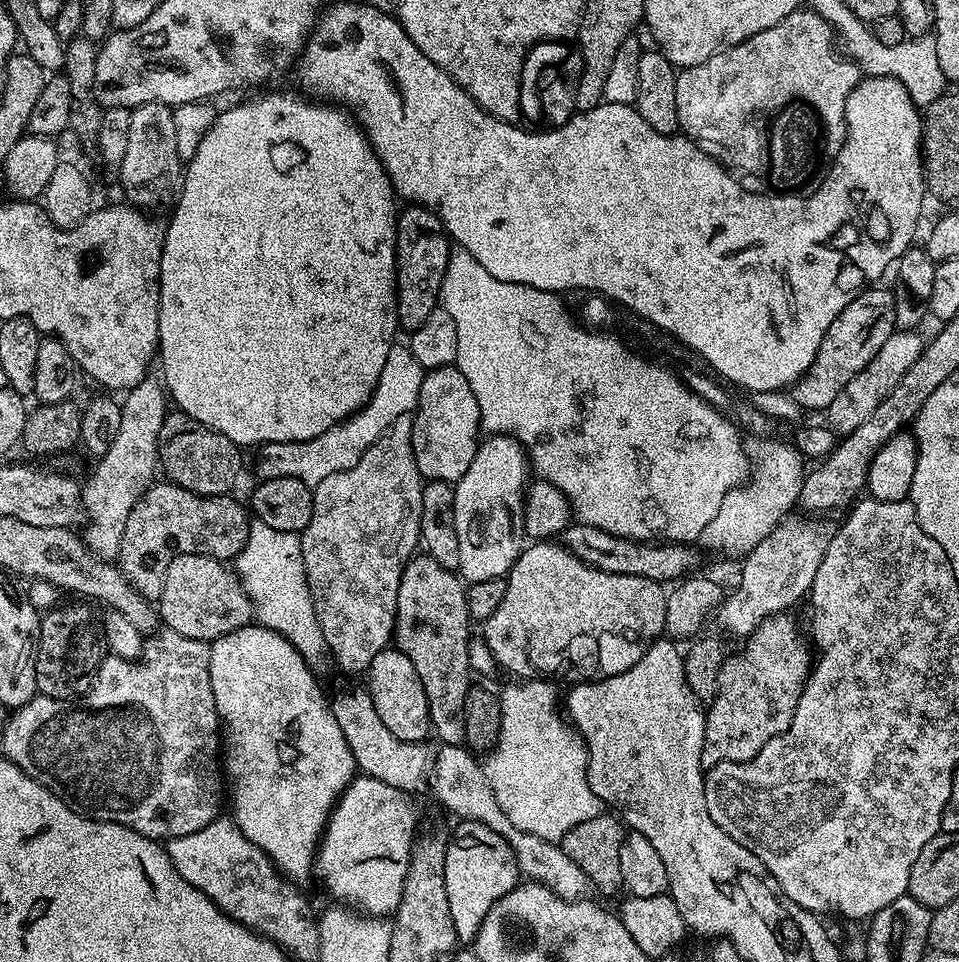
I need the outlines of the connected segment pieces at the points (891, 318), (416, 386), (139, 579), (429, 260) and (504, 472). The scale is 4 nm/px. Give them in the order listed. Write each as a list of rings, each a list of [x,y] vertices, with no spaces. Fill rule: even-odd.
[[[869,286],[859,292],[854,302],[850,302],[850,306],[846,306],[846,310],[842,310],[842,314],[834,318],[834,322],[830,322],[830,330],[826,330],[826,338],[822,338],[822,346],[818,346],[818,354],[810,370],[806,370],[806,374],[790,388],[791,398],[802,409],[809,413],[816,412],[819,408],[820,411],[826,410],[830,402],[838,398],[846,382],[850,382],[850,378],[854,378],[858,370],[865,368],[874,358],[874,354],[882,350],[882,342],[892,336],[896,328],[896,298],[891,287],[880,287]]]
[[[393,343],[390,354],[386,354],[386,366],[382,366],[382,374],[370,399],[347,420],[326,430],[326,434],[306,442],[259,445],[257,452],[260,453],[256,456],[257,477],[260,480],[279,476],[298,478],[303,484],[314,486],[322,482],[322,478],[330,478],[330,474],[358,466],[362,454],[366,454],[366,450],[370,450],[374,442],[381,440],[398,417],[415,413],[426,370],[420,365],[418,358],[414,358],[411,347],[407,343],[400,343]]]
[[[153,483],[130,510],[130,518],[126,518],[126,534],[122,534],[122,546],[118,557],[119,567],[123,568],[126,578],[138,594],[153,602],[159,601],[166,570],[170,562],[174,562],[174,558],[197,552],[203,556],[213,556],[216,560],[235,561],[236,556],[246,546],[250,527],[250,516],[245,505],[243,508],[238,501],[232,500],[231,495],[199,496],[190,490],[180,488],[177,484],[163,483]]]
[[[412,204],[396,217],[396,318],[401,329],[411,334],[438,307],[440,289],[450,255],[450,237],[436,213],[422,204]]]
[[[489,435],[481,439],[480,446],[470,462],[470,470],[462,474],[454,487],[454,530],[458,530],[458,574],[468,584],[489,581],[490,578],[505,577],[526,544],[524,534],[524,502],[530,484],[530,461],[520,441],[513,436]]]

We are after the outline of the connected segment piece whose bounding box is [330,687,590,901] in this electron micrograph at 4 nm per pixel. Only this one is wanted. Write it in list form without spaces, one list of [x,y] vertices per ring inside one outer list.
[[[352,688],[349,692],[340,692],[330,700],[332,713],[342,726],[342,734],[346,734],[346,742],[350,746],[350,754],[354,754],[357,769],[365,776],[378,778],[378,782],[386,782],[386,786],[394,786],[409,794],[424,792],[429,788],[436,795],[436,800],[448,812],[453,812],[460,820],[482,822],[506,840],[514,850],[514,858],[518,862],[521,873],[529,881],[544,884],[558,898],[563,900],[579,900],[585,897],[589,889],[588,879],[581,867],[570,862],[563,847],[559,843],[544,841],[534,834],[526,833],[514,826],[494,796],[491,783],[487,780],[485,765],[467,747],[459,744],[440,744],[437,752],[428,742],[406,742],[394,738],[390,730],[378,718],[378,710],[374,710],[374,702],[370,694],[363,688]]]

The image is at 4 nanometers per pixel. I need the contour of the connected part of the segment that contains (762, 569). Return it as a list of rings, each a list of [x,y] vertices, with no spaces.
[[[789,515],[754,550],[743,557],[740,568],[740,585],[729,591],[714,613],[714,624],[732,636],[747,638],[761,622],[771,616],[787,613],[800,599],[812,590],[814,574],[822,566],[826,546],[830,546],[833,525],[815,524],[815,519],[803,515]]]

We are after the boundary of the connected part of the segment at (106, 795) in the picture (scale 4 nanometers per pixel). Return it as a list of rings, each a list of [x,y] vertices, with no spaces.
[[[160,630],[145,639],[144,651],[140,653],[135,662],[124,660],[120,656],[105,655],[86,694],[81,695],[75,701],[77,704],[73,708],[68,708],[70,706],[68,700],[55,700],[49,696],[37,694],[29,704],[13,711],[3,725],[3,728],[5,727],[3,755],[7,756],[10,762],[14,762],[14,766],[21,768],[30,778],[34,778],[42,786],[50,789],[58,798],[62,798],[62,802],[66,802],[66,806],[70,806],[76,812],[81,812],[84,816],[89,816],[92,820],[109,820],[112,824],[121,824],[132,828],[135,832],[141,832],[143,836],[148,836],[151,840],[161,842],[167,842],[186,834],[194,834],[198,830],[210,826],[210,822],[217,820],[221,815],[220,799],[223,796],[225,799],[226,796],[226,784],[222,779],[220,757],[222,752],[220,715],[216,712],[214,690],[210,686],[211,653],[212,649],[207,640],[195,640],[186,638],[177,632]]]

